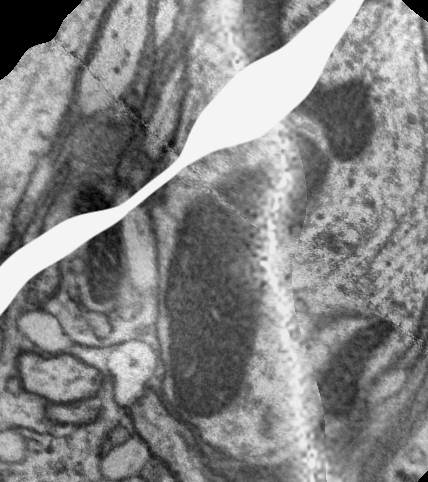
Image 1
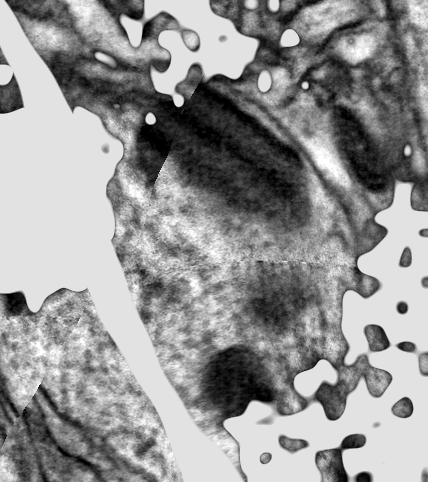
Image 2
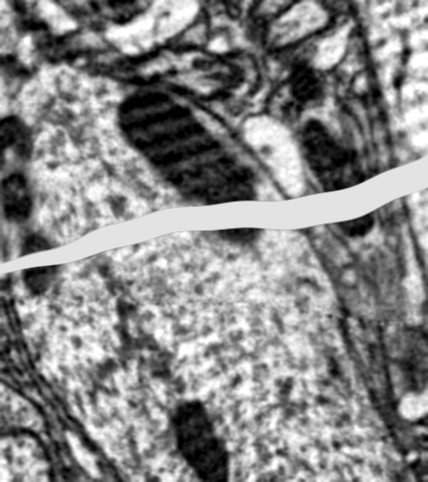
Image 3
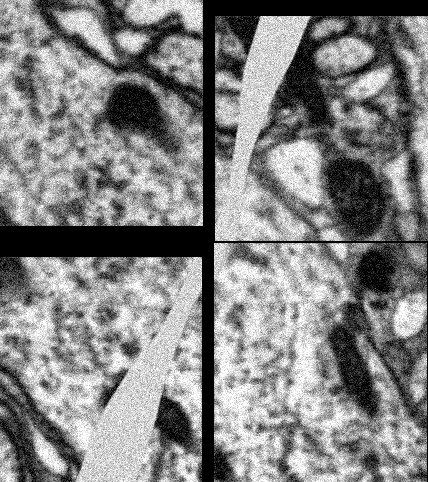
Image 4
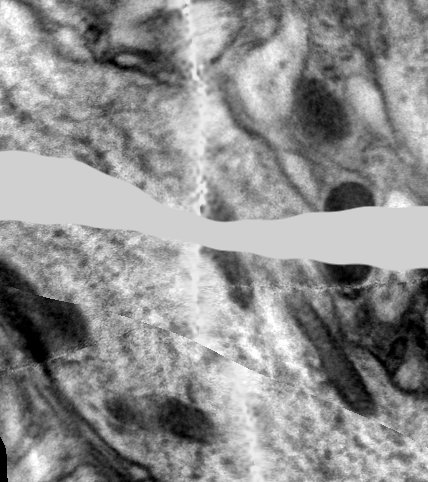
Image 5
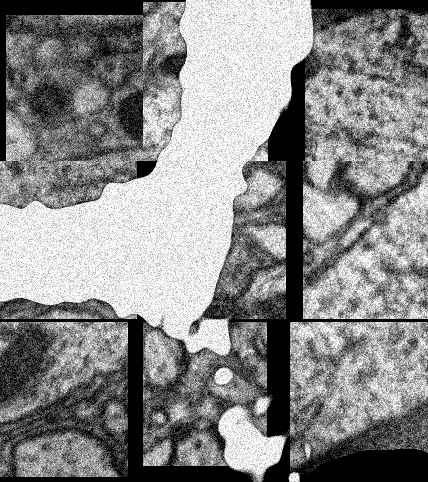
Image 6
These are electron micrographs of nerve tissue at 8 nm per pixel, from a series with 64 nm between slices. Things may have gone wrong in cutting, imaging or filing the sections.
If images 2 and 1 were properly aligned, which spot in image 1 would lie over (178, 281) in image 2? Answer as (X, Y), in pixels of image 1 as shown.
(322, 238)

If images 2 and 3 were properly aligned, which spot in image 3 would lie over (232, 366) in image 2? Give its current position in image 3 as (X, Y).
(197, 419)

